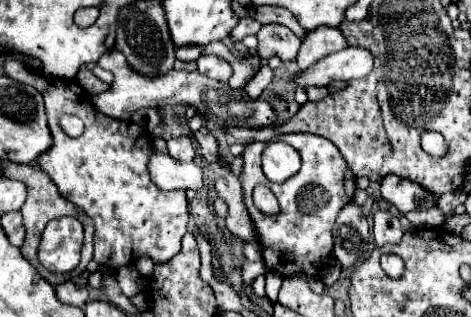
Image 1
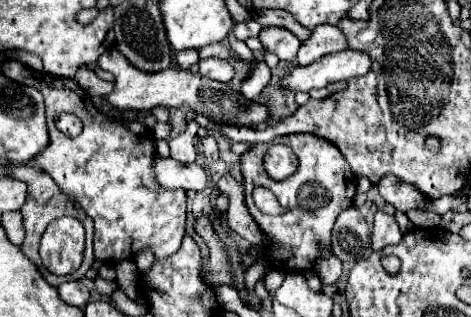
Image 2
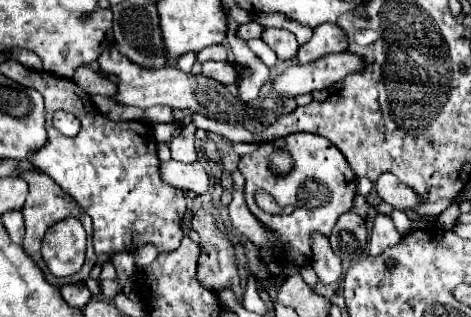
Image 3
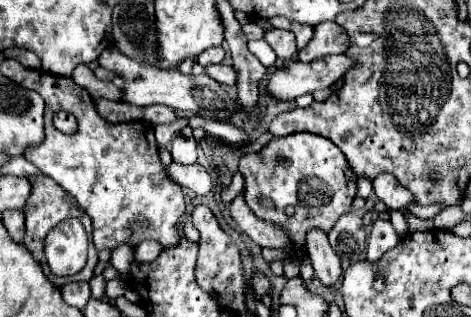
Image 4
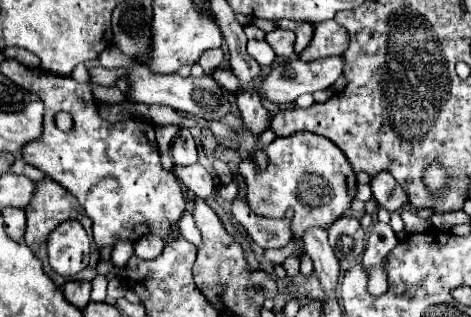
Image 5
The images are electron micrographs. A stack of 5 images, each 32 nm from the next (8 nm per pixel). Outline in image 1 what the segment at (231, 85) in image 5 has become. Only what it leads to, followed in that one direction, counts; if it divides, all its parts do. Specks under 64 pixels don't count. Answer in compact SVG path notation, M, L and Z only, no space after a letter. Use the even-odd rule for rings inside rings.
M202 54L198 58L198 70L208 78L218 78L224 82L232 76L232 66L214 54Z

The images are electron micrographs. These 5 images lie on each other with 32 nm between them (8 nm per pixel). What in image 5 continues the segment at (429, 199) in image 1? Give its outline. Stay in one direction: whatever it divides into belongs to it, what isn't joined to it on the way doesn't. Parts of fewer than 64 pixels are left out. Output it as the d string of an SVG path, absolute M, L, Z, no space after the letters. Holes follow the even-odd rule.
M380 172L370 180L372 186L372 194L376 198L376 202L386 208L388 212L396 212L402 210L402 206L408 204L408 194L400 188L400 184L396 184L394 176L390 172Z

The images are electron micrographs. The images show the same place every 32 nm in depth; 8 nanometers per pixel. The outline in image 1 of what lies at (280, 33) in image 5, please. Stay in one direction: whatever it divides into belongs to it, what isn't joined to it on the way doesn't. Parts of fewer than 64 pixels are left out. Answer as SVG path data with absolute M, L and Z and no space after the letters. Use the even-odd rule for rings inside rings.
M280 24L262 26L260 32L256 34L256 38L258 38L258 56L260 58L278 56L284 62L296 60L298 48L302 44L302 40L290 28L284 28Z

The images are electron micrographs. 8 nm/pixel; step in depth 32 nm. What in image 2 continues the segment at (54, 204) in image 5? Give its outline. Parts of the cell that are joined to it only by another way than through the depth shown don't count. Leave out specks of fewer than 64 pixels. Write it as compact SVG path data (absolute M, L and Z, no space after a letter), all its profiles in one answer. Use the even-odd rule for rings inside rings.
M34 164L10 166L8 176L14 178L14 170L16 170L16 178L22 180L22 182L26 182L26 186L28 186L28 198L26 198L22 210L20 210L22 216L24 216L24 226L28 226L28 228L26 228L26 238L24 238L24 244L22 244L22 252L24 252L24 254L38 266L38 270L44 274L46 268L40 264L38 246L40 246L40 238L42 238L46 226L48 226L52 220L60 218L60 216L78 216L78 206L76 206L68 196L64 196L64 194L60 192L60 188L56 188L56 182L54 182L46 172L42 172L38 166L34 166Z

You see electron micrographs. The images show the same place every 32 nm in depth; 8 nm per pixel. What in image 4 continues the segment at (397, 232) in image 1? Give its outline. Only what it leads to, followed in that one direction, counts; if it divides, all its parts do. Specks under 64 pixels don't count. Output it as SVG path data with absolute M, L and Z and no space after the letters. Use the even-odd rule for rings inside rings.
M376 218L376 222L372 224L372 230L370 230L370 236L368 236L368 256L366 258L370 262L376 262L376 260L380 260L380 256L386 250L394 248L398 242L400 242L400 236L396 234L390 220Z

